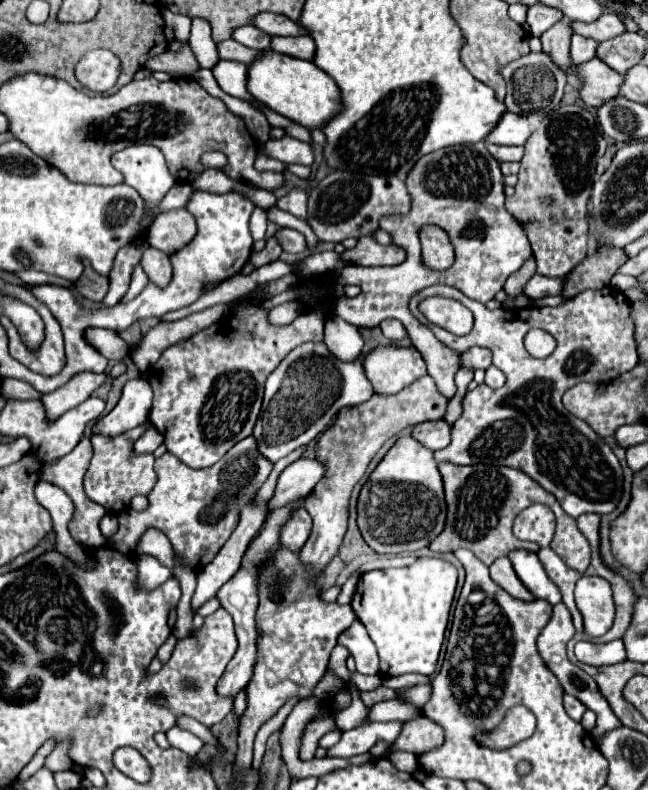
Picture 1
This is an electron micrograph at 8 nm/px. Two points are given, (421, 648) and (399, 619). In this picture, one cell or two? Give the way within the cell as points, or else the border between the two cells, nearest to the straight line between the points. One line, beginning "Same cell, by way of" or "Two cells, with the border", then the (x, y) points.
Same cell, by way of (409, 634)

